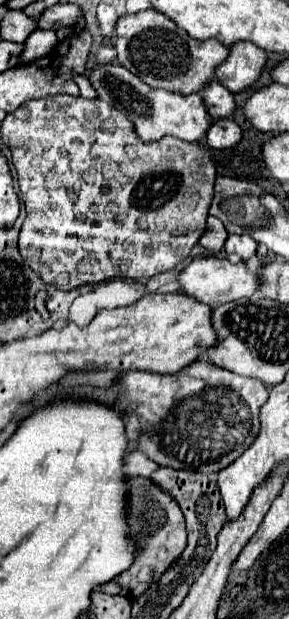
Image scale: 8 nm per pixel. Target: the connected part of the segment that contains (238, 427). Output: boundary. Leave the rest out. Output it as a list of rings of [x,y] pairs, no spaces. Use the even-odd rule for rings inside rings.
[[[197,359],[183,367],[177,373],[161,375],[149,371],[125,371],[121,373],[121,383],[125,389],[125,401],[121,401],[121,409],[129,413],[129,403],[137,403],[137,417],[141,419],[143,429],[151,431],[153,443],[145,443],[147,435],[141,435],[139,449],[145,451],[149,459],[157,465],[173,467],[173,469],[191,469],[201,471],[203,475],[217,473],[225,469],[233,459],[241,457],[259,433],[259,409],[267,401],[267,387],[261,381],[245,379],[227,369],[213,365],[207,359]]]

